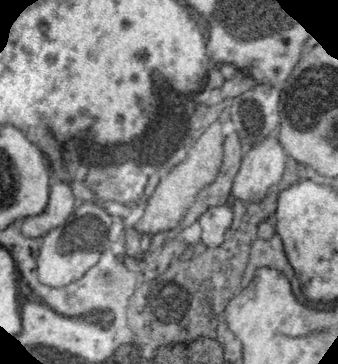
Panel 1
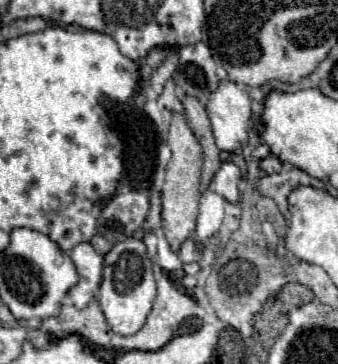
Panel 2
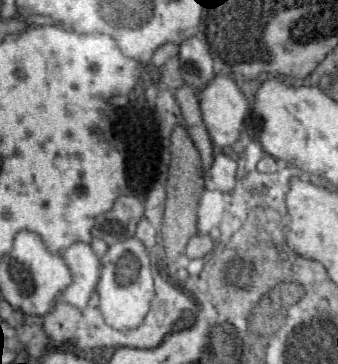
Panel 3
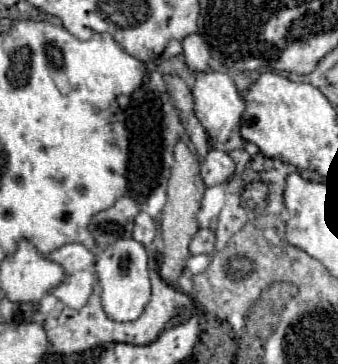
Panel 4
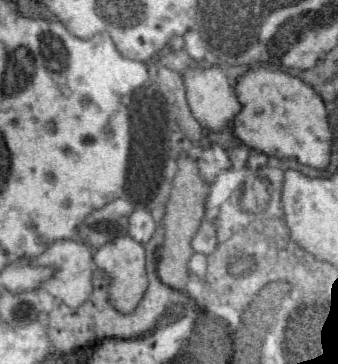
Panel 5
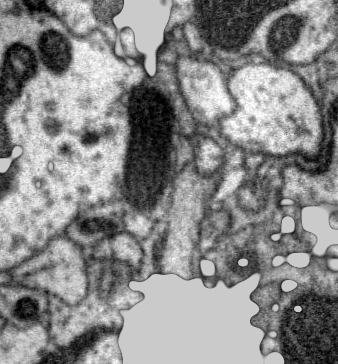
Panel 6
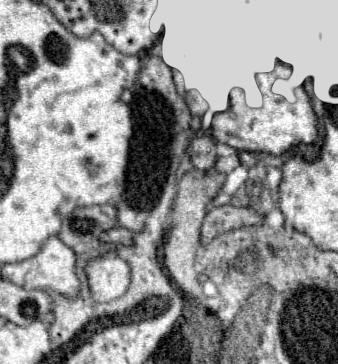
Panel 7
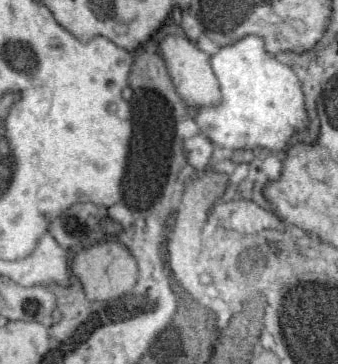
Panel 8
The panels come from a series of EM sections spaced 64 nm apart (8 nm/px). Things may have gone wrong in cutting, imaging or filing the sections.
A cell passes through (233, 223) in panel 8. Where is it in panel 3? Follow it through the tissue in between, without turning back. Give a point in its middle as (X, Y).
(201, 245)

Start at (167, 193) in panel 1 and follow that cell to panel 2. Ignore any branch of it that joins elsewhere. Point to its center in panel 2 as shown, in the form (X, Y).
(181, 192)

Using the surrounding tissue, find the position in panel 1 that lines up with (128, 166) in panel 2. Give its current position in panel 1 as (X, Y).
(145, 145)

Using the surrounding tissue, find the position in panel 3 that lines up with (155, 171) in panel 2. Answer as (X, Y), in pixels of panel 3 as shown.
(155, 171)

